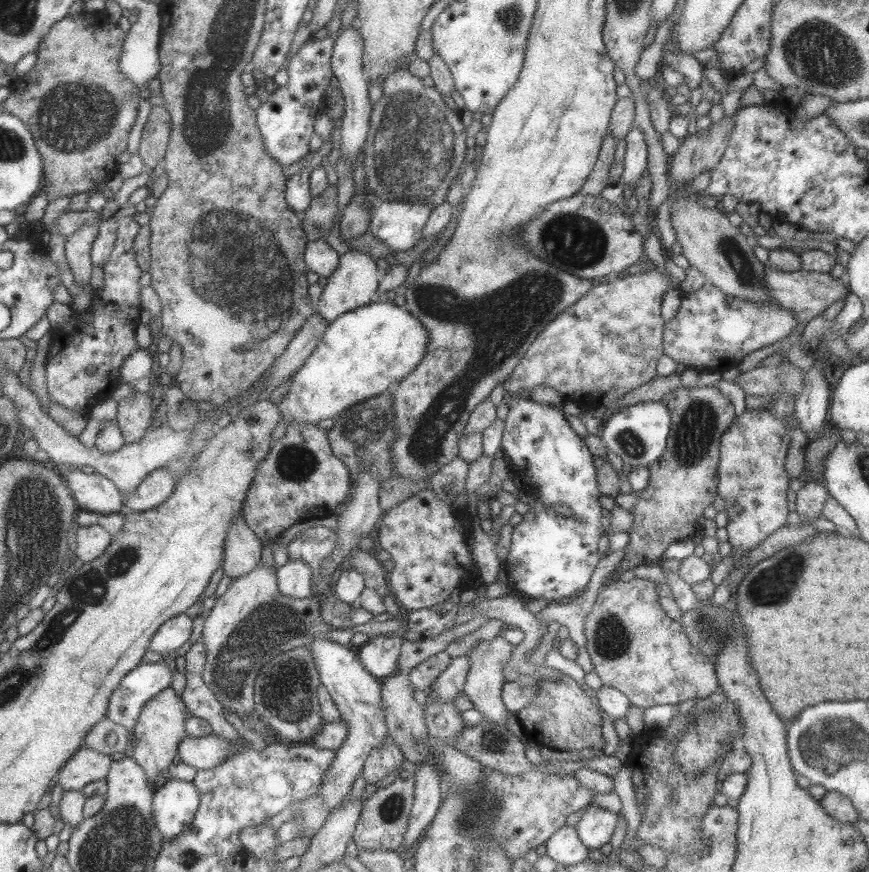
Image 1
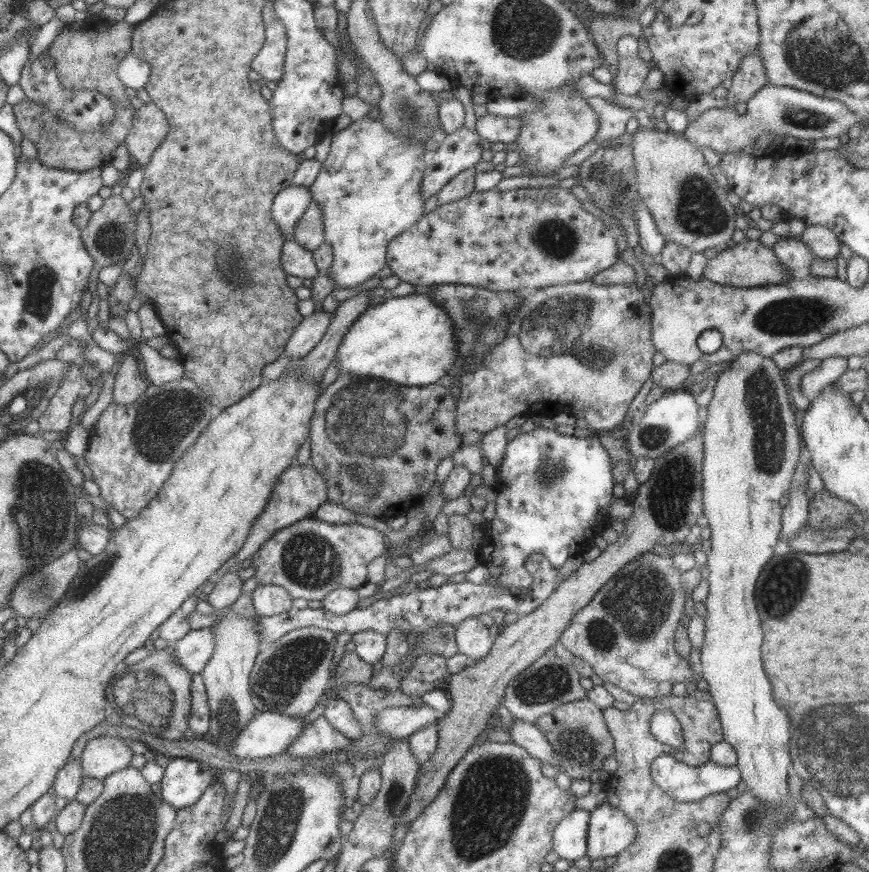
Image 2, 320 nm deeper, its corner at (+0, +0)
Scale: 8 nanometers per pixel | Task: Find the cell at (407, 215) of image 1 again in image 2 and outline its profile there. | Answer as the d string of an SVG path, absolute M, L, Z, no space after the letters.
M464 125L451 134L445 135L445 138L438 149L435 150L431 162L426 164L422 181L420 184L421 194L424 199L436 194L436 192L452 177L467 167L473 167L476 162L481 160L481 146L479 145L480 136L477 131L469 130Z

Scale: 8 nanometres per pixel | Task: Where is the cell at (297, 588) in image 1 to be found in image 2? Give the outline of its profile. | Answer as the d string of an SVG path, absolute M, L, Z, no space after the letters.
M257 585L250 593L253 610L259 617L281 614L292 607L289 593L279 586Z

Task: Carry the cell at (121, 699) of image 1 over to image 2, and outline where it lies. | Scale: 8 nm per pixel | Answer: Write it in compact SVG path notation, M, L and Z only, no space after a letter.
M209 627L190 630L175 641L174 657L191 674L200 674L214 651L214 636Z

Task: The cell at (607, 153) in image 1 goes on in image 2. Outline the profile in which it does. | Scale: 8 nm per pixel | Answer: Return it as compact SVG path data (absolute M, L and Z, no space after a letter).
M591 16L588 34L600 52L604 66L614 72L618 54L616 42L620 36L633 35L635 38L642 33L642 27L636 19L611 18L611 16Z

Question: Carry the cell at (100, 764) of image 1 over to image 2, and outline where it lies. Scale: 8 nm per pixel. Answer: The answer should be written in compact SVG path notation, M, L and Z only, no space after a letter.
M101 735L87 740L80 755L83 776L103 780L115 771L129 767L132 750L121 737Z

